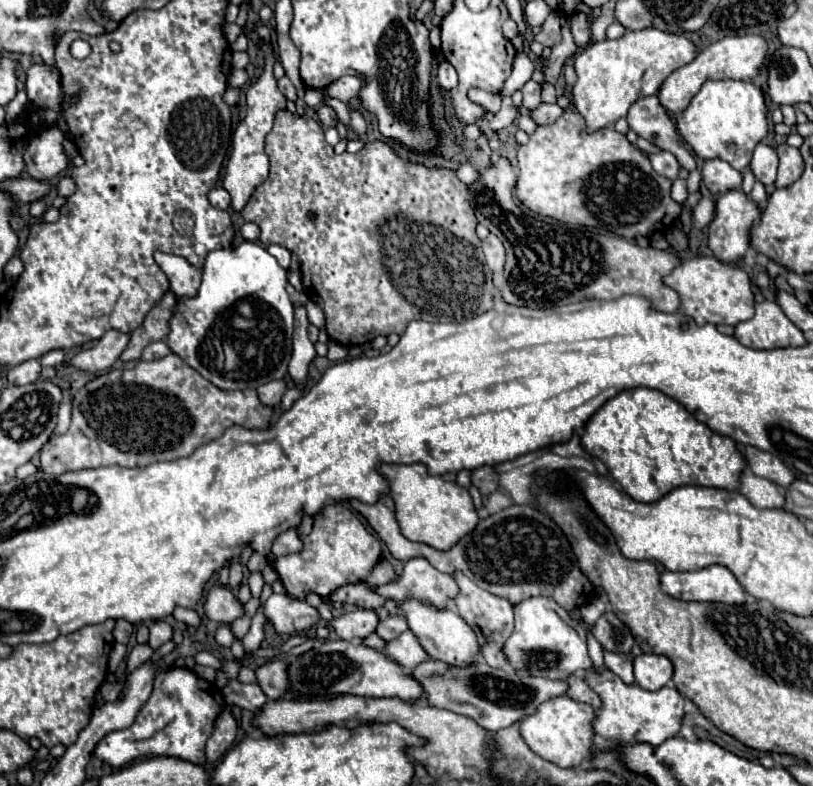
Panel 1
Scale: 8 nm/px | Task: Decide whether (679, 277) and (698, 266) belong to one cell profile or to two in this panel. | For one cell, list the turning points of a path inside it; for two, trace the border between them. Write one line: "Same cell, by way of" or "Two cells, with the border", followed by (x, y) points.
Same cell, by way of (688, 272)

